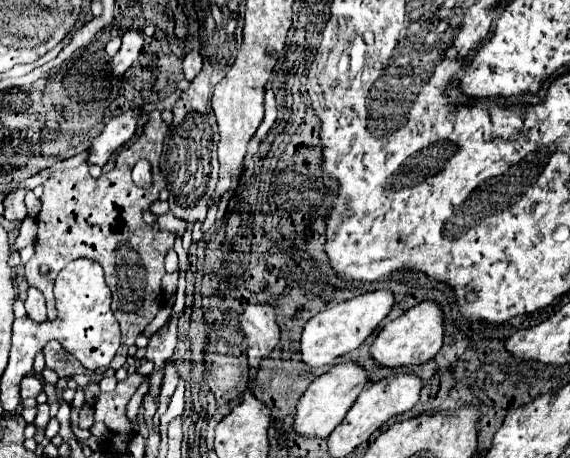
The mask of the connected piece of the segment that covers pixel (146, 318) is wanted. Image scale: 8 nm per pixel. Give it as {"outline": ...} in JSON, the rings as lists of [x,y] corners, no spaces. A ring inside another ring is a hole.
{"outline":[[[158,110],[150,112],[149,117],[147,128],[156,128],[154,125],[157,125],[157,130],[145,130],[139,140],[135,140],[127,150],[121,150],[111,172],[91,178],[89,166],[83,164],[79,168],[55,170],[53,176],[43,184],[45,192],[41,196],[41,212],[37,216],[39,234],[35,242],[35,254],[23,266],[23,274],[31,286],[45,294],[47,318],[51,321],[57,318],[53,296],[55,278],[65,264],[79,256],[91,258],[103,266],[105,282],[113,294],[111,310],[121,324],[123,338],[137,338],[163,304],[163,256],[173,246],[175,236],[159,230],[157,222],[147,224],[143,220],[143,212],[149,210],[155,200],[159,200],[159,192],[167,186],[159,168],[159,160],[169,128]],[[141,158],[149,160],[153,166],[153,186],[147,190],[135,186],[131,180],[131,170]],[[43,264],[49,266],[47,274],[41,272]]]}

